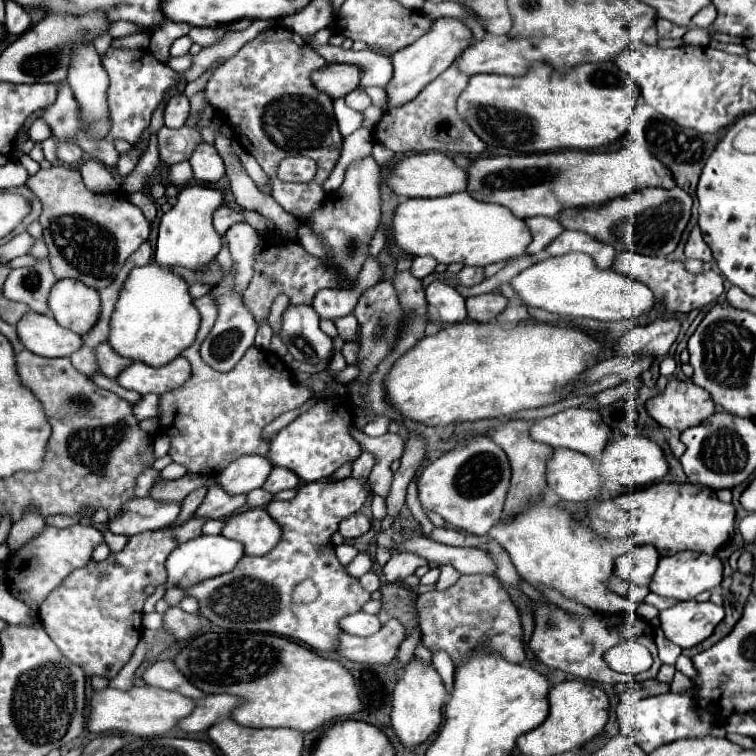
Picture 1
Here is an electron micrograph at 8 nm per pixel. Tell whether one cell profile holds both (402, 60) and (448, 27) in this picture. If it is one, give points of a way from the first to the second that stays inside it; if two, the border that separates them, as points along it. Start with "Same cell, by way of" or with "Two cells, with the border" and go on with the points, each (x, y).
Same cell, by way of (410, 66)

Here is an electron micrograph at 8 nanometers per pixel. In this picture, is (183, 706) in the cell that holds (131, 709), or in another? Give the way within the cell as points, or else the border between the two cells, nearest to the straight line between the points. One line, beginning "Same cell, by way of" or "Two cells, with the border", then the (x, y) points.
Same cell, by way of (133, 709)

